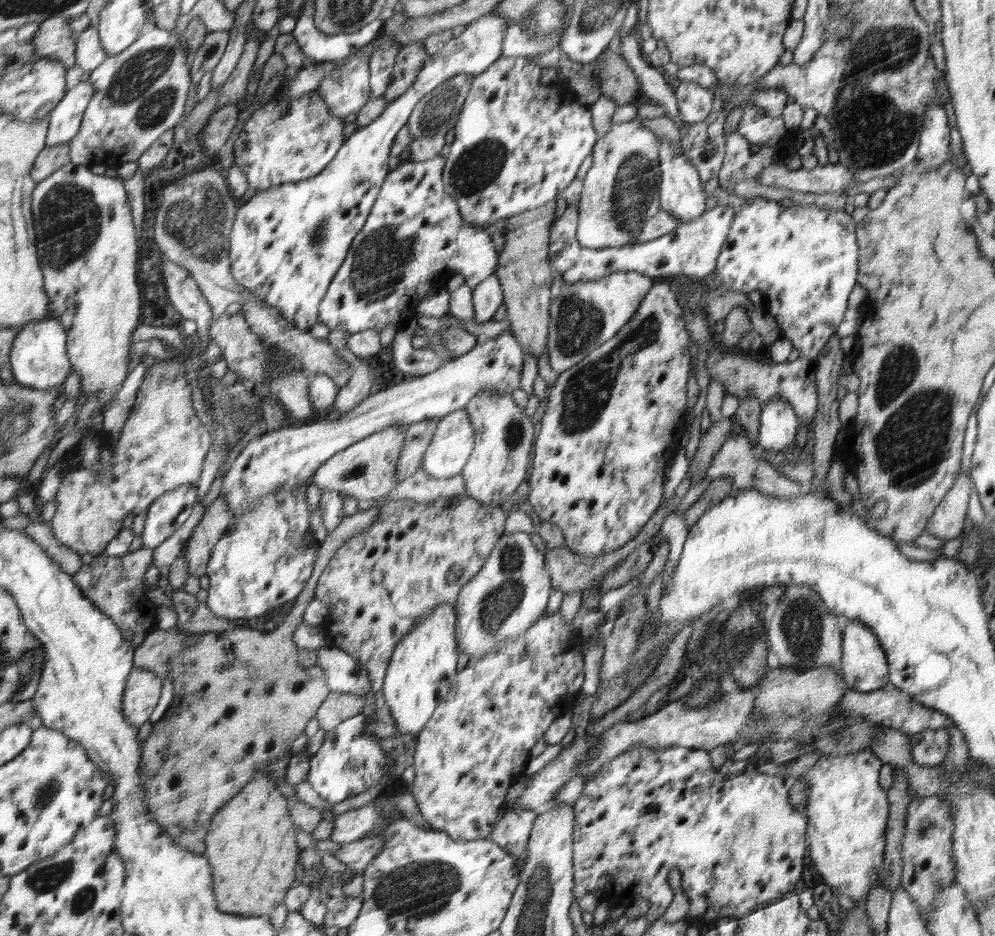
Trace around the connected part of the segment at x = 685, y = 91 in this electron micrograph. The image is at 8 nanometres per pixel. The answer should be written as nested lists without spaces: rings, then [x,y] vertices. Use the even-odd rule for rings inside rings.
[[[682,81],[676,88],[675,97],[682,121],[688,125],[702,122],[716,107],[713,92],[695,82]]]

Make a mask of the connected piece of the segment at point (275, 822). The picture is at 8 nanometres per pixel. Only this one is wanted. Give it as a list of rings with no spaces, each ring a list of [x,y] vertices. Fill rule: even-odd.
[[[257,772],[254,784],[246,784],[242,792],[230,799],[230,804],[214,820],[214,827],[207,837],[206,856],[213,866],[213,874],[218,884],[219,906],[227,913],[270,916],[276,906],[282,904],[286,890],[294,882],[294,866],[298,858],[298,846],[294,842],[294,824],[288,813],[287,798],[278,792],[276,781],[267,772]]]

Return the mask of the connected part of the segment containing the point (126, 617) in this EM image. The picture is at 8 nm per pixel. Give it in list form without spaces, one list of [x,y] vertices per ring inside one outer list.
[[[142,546],[134,553],[122,556],[109,556],[106,553],[95,556],[86,567],[82,567],[73,577],[84,589],[98,609],[113,618],[125,632],[125,637],[137,647],[142,646],[149,634],[158,629],[157,606],[147,598],[145,585],[149,568],[154,565],[155,548]]]

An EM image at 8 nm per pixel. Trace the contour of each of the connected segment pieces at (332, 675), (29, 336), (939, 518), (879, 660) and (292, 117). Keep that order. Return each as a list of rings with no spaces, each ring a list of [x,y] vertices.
[[[331,645],[317,649],[317,666],[327,672],[328,685],[334,692],[364,695],[371,690],[368,672],[347,652]]]
[[[51,317],[34,321],[19,334],[12,350],[12,371],[16,382],[38,390],[49,391],[49,388],[64,386],[75,368],[69,354],[69,333],[61,320]]]
[[[962,472],[962,476],[956,476],[954,484],[941,500],[932,518],[929,520],[925,532],[943,541],[952,540],[960,536],[966,510],[968,510],[968,496],[970,496],[970,476]]]
[[[849,620],[843,638],[841,670],[847,688],[854,692],[872,692],[889,683],[889,663],[877,633],[861,620]]]
[[[317,91],[288,104],[284,99],[273,96],[244,122],[234,140],[233,164],[244,172],[248,186],[257,192],[279,184],[312,179],[320,175],[337,155],[344,142],[342,132],[342,119],[329,111],[325,99]]]

